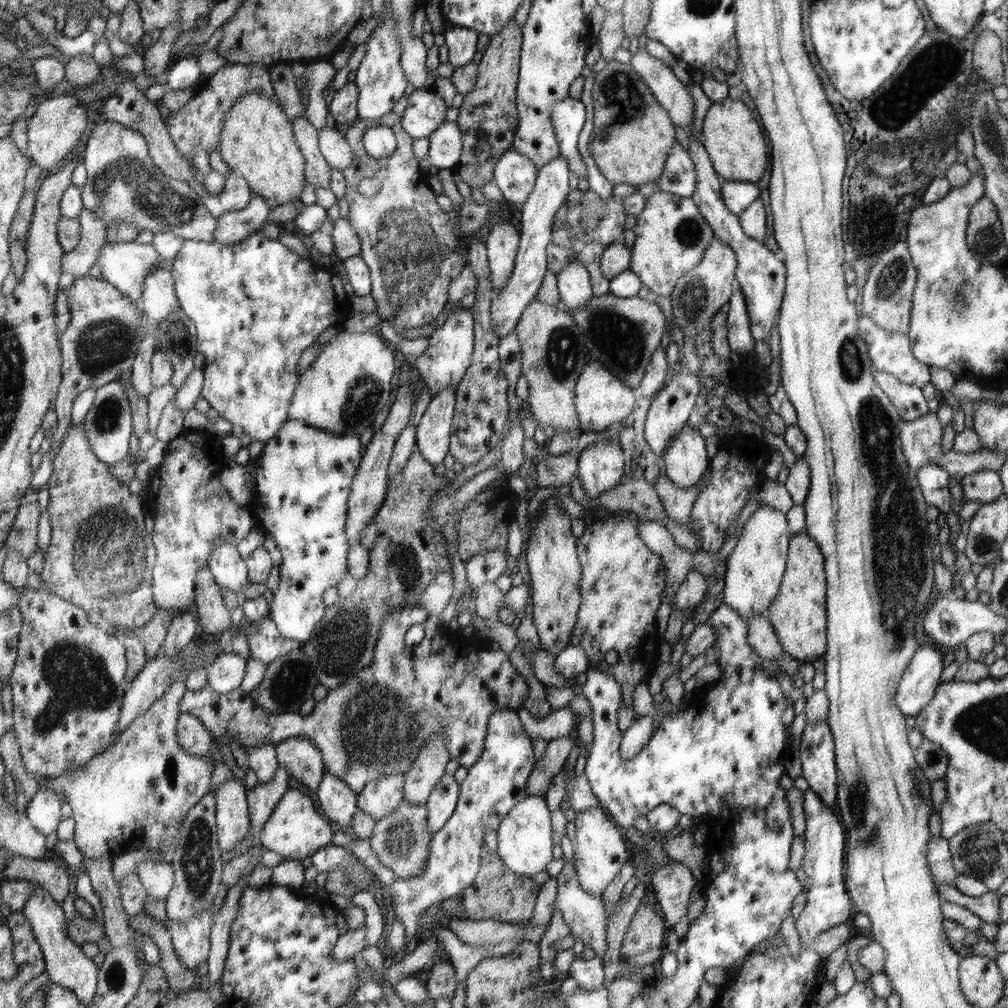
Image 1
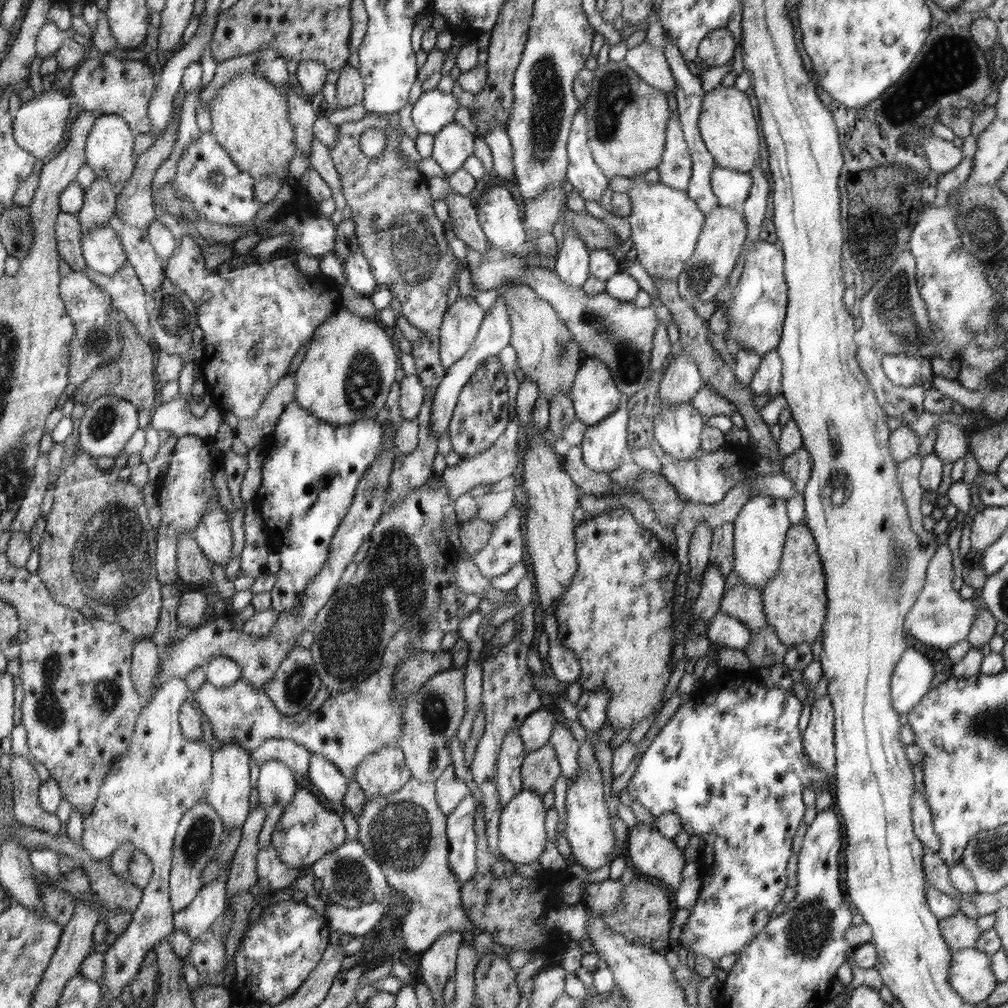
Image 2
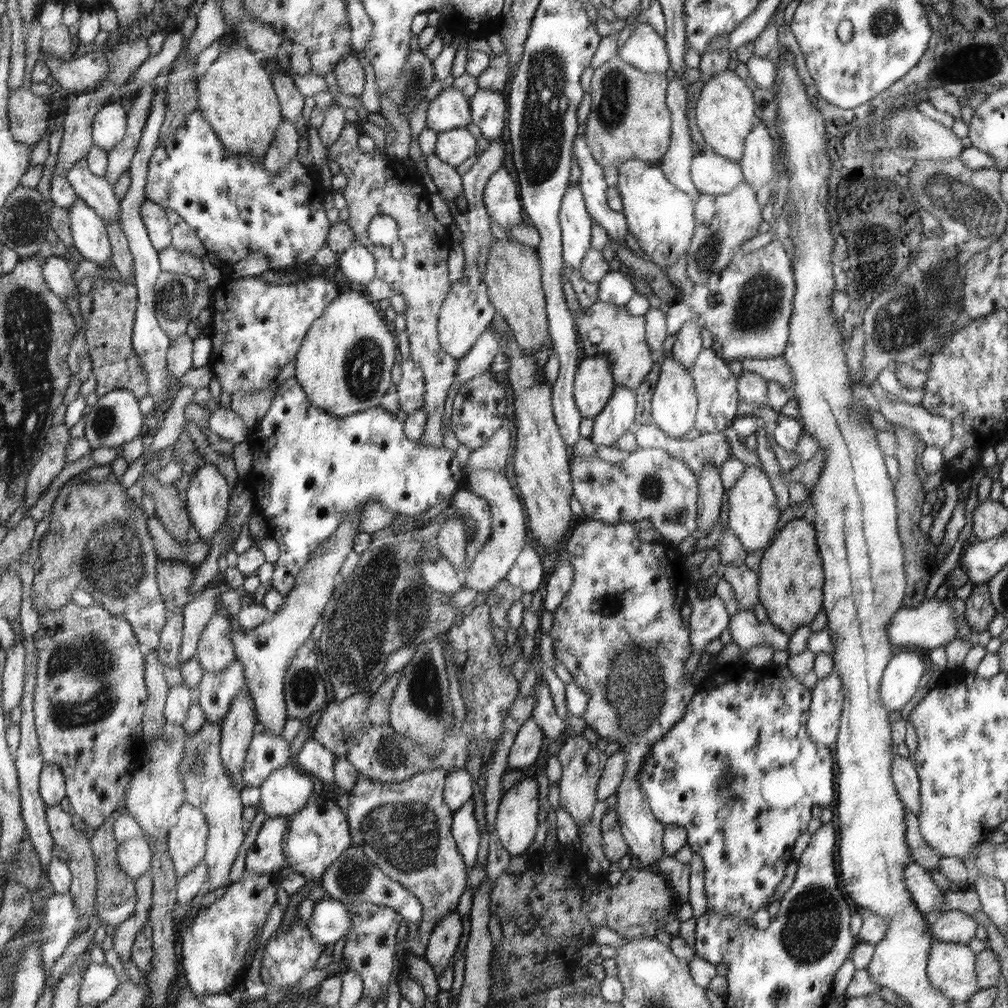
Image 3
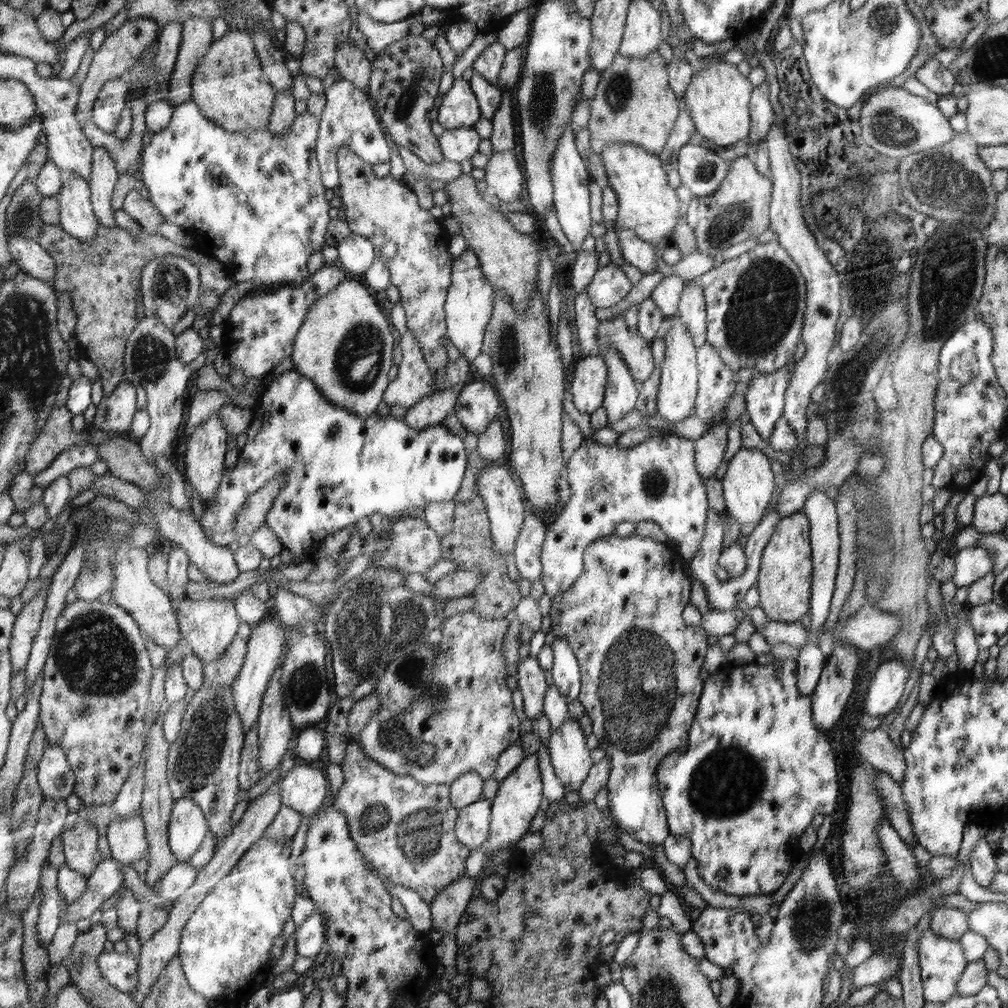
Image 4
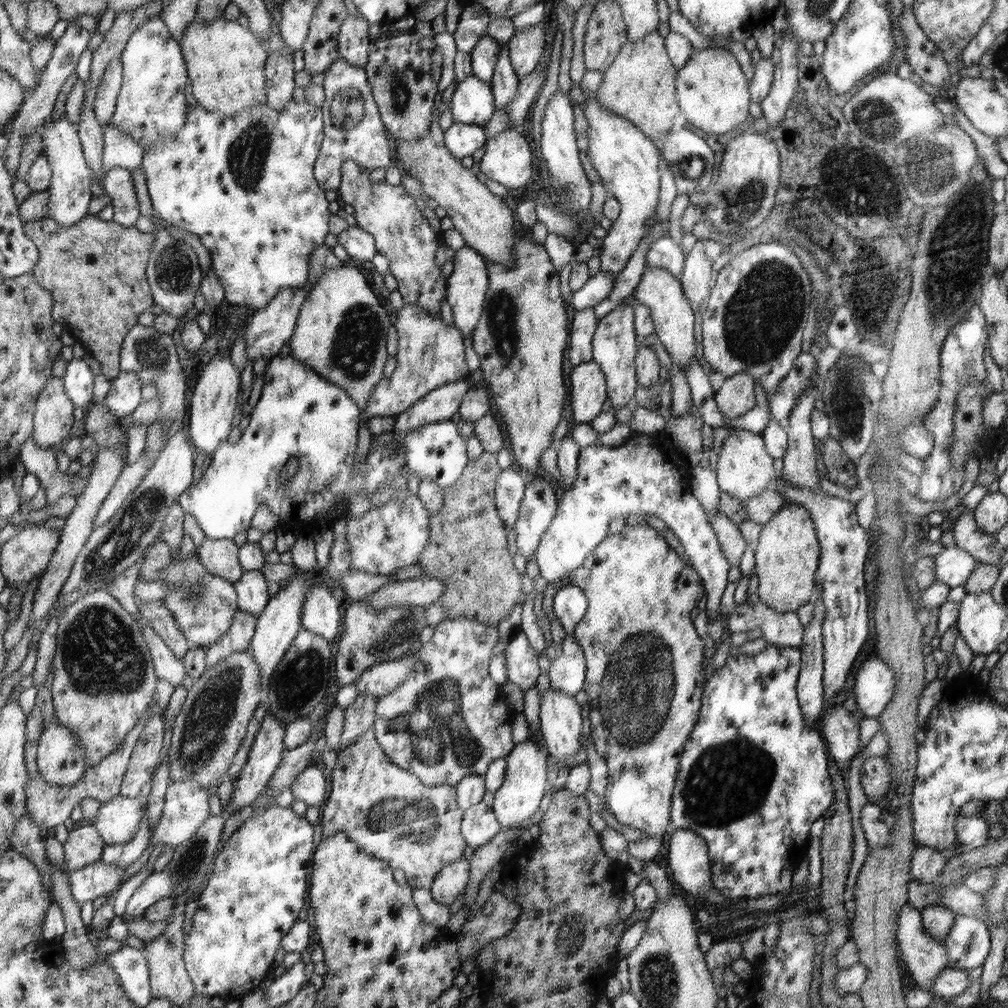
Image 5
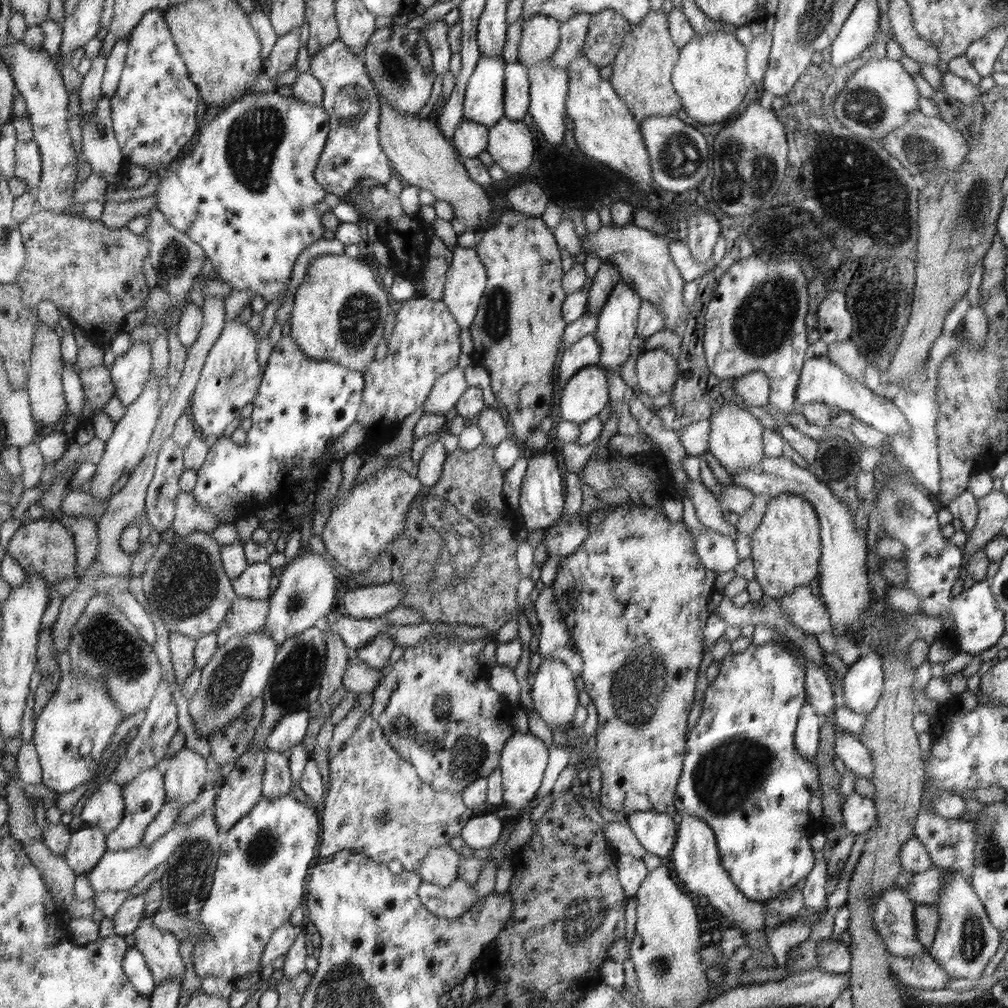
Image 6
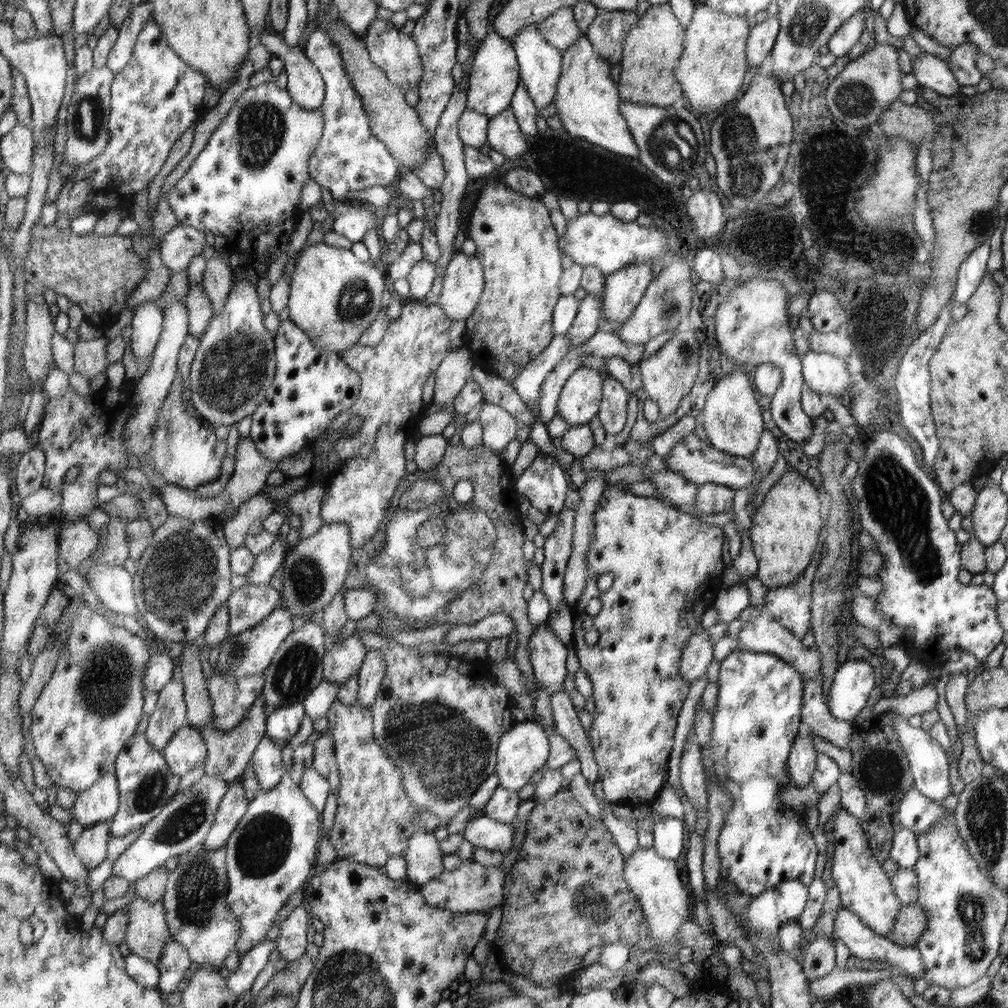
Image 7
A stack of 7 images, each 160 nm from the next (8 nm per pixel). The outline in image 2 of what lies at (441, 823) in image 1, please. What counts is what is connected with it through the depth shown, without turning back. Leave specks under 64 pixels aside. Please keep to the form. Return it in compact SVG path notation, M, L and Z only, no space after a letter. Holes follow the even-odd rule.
M453 764L446 768L434 783L440 811L446 816L455 812L464 797L470 794L466 783L456 777Z

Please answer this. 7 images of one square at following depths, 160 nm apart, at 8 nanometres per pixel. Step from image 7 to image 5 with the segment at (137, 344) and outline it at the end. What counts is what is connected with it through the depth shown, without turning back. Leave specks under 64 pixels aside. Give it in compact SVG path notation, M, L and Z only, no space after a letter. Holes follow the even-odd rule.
M122 369L119 376L112 380L105 405L117 419L128 418L142 403L140 388L142 383L139 376L135 372L123 372Z

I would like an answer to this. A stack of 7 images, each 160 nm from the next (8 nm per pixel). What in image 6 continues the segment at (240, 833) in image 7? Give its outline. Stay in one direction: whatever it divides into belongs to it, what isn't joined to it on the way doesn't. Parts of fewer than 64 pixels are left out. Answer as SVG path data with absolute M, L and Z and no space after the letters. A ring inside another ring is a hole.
M294 795L263 797L247 817L223 832L212 886L199 912L201 926L210 937L198 941L192 952L194 972L198 978L213 976L234 982L235 978L258 970L264 947L269 944L275 930L282 924L286 925L292 912L304 902L304 882L307 882L306 876L314 858L318 858L318 836L322 836L320 818L316 814L316 810L301 804Z

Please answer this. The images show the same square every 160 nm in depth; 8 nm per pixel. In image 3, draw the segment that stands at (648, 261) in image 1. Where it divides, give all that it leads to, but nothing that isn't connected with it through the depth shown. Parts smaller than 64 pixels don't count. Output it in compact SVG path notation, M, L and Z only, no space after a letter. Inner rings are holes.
M628 160L618 166L617 169L619 181L615 189L622 196L622 213L625 215L628 231L634 235L638 245L650 261L664 270L670 269L674 263L678 263L680 256L689 250L692 238L695 237L695 199L686 192L679 190L675 183L667 178L663 170L654 165L654 162Z

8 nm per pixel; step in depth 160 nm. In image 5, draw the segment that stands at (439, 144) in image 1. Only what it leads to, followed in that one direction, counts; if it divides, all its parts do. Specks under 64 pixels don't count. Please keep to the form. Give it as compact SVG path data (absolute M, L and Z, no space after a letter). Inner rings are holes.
M458 122L444 131L446 147L456 158L472 156L474 150L484 146L486 134L484 128L475 124L460 124Z

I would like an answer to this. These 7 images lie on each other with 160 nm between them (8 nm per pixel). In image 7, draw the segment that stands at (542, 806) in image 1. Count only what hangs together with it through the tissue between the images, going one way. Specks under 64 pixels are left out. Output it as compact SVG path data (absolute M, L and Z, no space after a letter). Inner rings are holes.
M524 721L512 726L500 738L498 749L498 764L495 766L496 776L499 778L499 784L506 790L521 792L522 788L530 782L534 772L538 772L548 758L548 736L540 724L532 721Z

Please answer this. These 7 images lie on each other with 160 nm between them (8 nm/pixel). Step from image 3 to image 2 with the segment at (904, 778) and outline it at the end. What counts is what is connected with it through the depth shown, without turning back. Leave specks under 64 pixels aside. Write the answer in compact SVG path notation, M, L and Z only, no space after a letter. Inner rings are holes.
M918 790L912 796L912 824L914 824L914 834L921 840L921 843L938 853L941 849L941 840L935 833L933 827L933 820L930 808L928 807L927 800L920 795Z

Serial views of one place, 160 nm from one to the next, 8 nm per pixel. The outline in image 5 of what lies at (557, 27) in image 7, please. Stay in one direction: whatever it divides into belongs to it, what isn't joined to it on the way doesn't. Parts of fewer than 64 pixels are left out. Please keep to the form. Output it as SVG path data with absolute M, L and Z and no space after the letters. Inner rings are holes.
M537 24L528 30L518 30L507 42L513 71L520 79L534 71L546 50L546 28Z

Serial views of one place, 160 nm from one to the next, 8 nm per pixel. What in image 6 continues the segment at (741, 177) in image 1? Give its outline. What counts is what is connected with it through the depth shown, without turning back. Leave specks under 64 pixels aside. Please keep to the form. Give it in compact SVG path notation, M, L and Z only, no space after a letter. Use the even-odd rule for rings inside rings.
M711 32L696 34L694 38L680 49L679 62L671 72L676 94L682 99L682 105L688 116L701 124L720 124L738 116L738 106L746 96L746 48L734 38L734 32Z

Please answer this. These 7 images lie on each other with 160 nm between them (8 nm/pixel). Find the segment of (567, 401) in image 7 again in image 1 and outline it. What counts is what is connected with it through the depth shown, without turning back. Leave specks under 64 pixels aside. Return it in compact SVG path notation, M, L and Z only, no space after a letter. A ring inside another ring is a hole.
M592 360L587 364L575 385L575 406L579 415L579 428L584 433L600 432L618 425L635 410L637 401L637 391L598 361Z

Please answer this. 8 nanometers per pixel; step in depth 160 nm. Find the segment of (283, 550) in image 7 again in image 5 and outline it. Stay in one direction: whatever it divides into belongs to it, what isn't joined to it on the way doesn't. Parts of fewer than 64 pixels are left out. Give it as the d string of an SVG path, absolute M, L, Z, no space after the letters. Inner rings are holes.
M244 571L244 574L236 581L235 587L239 594L240 610L252 616L260 616L271 599L262 571Z

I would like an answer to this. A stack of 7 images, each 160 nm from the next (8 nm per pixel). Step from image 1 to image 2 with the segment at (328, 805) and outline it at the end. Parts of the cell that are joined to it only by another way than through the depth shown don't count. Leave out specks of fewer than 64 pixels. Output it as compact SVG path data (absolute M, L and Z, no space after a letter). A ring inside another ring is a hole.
M311 754L311 758L308 777L312 784L334 807L336 804L343 804L349 780L336 768L335 764L328 762L322 754Z

